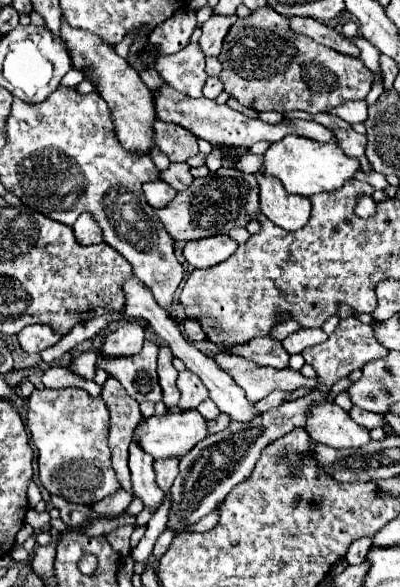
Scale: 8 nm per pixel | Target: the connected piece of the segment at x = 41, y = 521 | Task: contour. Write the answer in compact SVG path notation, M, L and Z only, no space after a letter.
M33 508L28 509L26 516L25 516L25 522L30 524L35 531L43 530L45 526L47 526L50 521L50 515L49 512L44 511L42 513L37 513Z

